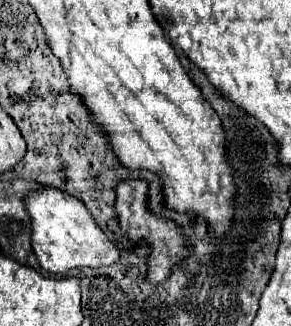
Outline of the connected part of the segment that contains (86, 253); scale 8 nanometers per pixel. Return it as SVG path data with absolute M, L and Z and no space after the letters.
M44 187L44 191L36 191L36 193L28 195L24 203L26 203L26 209L32 217L32 247L34 247L34 253L38 257L38 263L44 271L68 273L74 267L102 267L102 265L112 265L118 261L120 251L106 237L106 233L98 227L92 213L86 209L86 205L80 199L68 195L66 191L60 191L54 187Z

